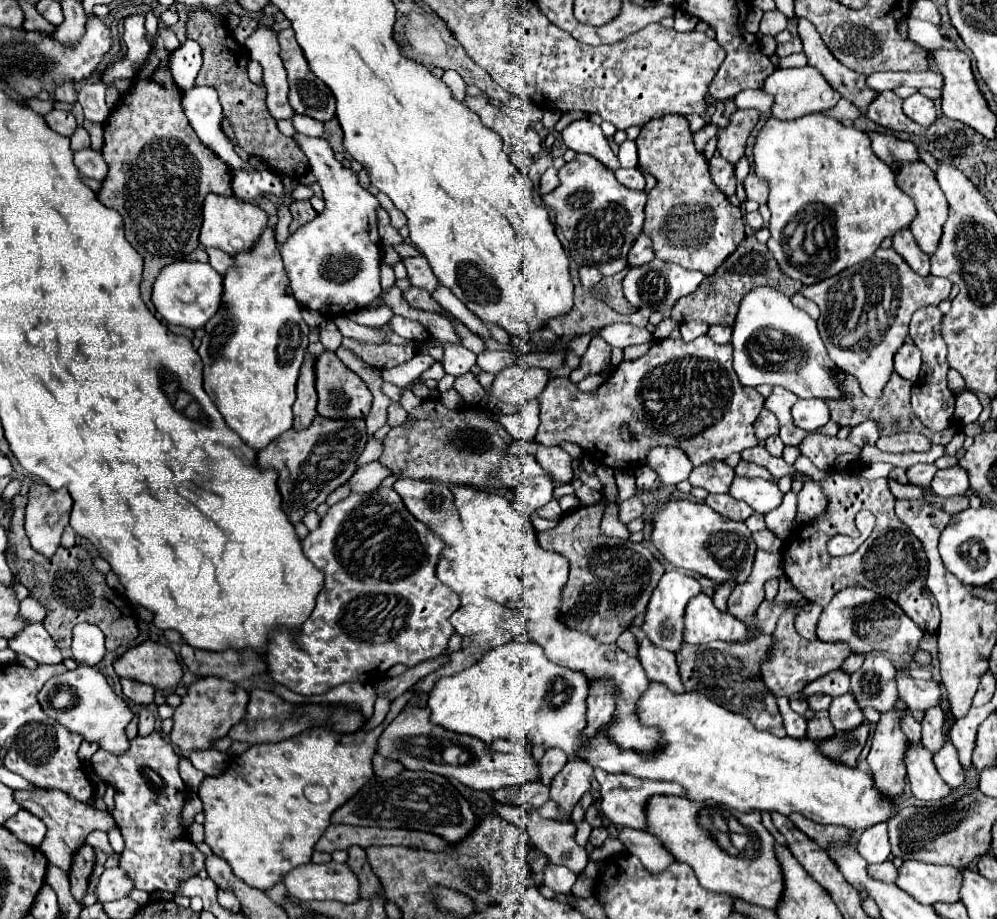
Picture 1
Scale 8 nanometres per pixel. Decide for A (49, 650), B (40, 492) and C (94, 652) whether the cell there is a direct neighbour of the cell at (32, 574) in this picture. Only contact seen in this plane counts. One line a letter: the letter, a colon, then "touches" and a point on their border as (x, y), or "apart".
A: touches (52, 638)
B: touches (28, 537)
C: touches (92, 624)

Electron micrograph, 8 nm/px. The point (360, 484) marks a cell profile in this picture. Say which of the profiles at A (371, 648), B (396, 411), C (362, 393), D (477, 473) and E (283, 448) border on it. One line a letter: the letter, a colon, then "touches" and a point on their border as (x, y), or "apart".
A: touches (366, 492)
B: apart
C: apart
D: touches (385, 466)
E: touches (353, 474)

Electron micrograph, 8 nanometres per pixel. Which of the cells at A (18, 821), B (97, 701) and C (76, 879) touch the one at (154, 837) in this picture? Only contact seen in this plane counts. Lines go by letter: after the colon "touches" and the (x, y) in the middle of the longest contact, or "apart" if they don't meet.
A: apart
B: touches (116, 753)
C: apart

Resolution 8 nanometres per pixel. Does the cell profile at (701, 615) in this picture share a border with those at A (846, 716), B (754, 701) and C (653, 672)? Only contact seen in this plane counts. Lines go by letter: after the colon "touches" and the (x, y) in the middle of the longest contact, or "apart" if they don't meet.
A: apart
B: touches (712, 641)
C: apart

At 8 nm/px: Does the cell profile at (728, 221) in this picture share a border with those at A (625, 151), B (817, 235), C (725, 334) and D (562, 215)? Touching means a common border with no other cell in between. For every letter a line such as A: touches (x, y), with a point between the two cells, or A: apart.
A: touches (637, 152)
B: apart
C: apart
D: touches (643, 212)

